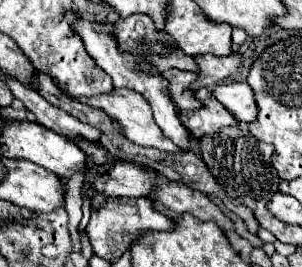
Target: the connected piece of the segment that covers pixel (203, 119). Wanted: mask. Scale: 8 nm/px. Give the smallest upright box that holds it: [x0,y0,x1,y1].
[181,87,239,139]

